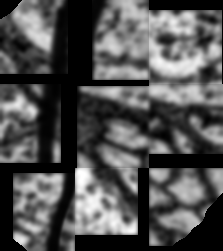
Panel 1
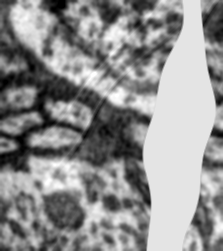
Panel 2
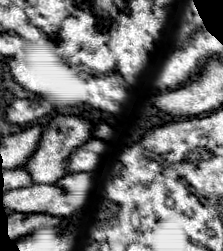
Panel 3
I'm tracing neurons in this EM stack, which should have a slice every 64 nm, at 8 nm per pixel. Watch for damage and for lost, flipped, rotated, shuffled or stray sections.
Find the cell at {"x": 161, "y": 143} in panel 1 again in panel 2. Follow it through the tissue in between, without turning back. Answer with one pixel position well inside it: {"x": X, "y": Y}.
{"x": 15, "y": 125}

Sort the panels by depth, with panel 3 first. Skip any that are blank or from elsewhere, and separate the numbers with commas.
3, 2, 1

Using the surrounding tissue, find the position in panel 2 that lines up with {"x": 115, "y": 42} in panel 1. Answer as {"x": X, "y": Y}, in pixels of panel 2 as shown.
{"x": 131, "y": 64}

